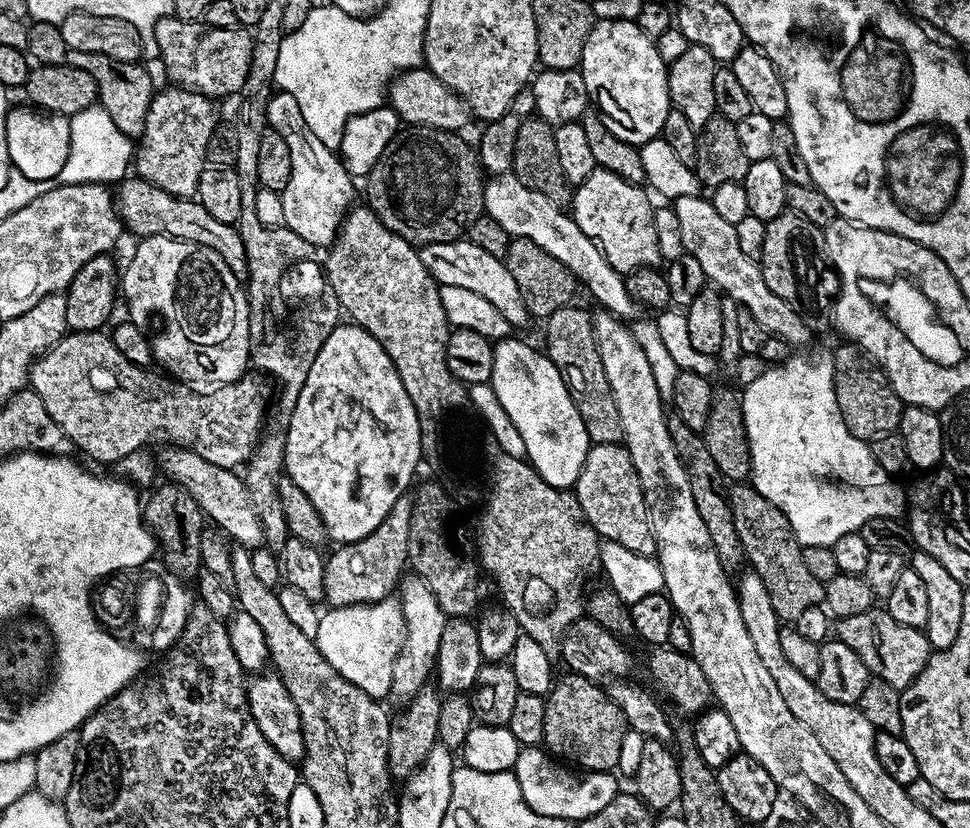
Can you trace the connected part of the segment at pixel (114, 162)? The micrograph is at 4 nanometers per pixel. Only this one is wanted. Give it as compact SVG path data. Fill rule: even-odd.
M93 106L74 114L70 118L70 150L60 171L60 184L96 183L107 186L115 185L129 175L130 165L134 160L134 144L118 126L114 126L114 118L106 114L106 110Z

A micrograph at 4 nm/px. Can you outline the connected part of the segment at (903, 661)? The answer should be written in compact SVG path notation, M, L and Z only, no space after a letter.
M873 606L866 614L853 614L850 618L842 618L834 628L835 635L862 662L866 662L869 673L882 682L890 682L890 686L905 689L922 674L930 655L930 645L927 636L919 628L902 626L890 618L890 614L883 607Z

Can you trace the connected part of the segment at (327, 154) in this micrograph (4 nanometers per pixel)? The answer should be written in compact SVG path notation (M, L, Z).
M277 91L268 103L268 128L276 131L286 140L290 148L290 161L293 167L290 173L290 180L286 185L284 192L280 193L282 198L282 214L284 215L283 227L289 228L298 238L310 242L313 246L331 245L336 239L336 233L340 230L340 225L344 223L344 217L348 215L353 207L352 184L354 177L344 169L344 161L333 149L322 146L318 138L308 130L306 118L302 118L302 110L298 102L290 94Z

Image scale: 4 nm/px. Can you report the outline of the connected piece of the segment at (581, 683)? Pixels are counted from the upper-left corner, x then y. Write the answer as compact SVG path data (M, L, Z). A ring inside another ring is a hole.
M567 674L561 681L555 683L546 698L544 714L543 745L557 759L574 765L577 769L588 772L612 772L616 770L622 758L624 738L628 735L628 727L624 715L613 700L607 696L607 691L593 680L585 676Z

